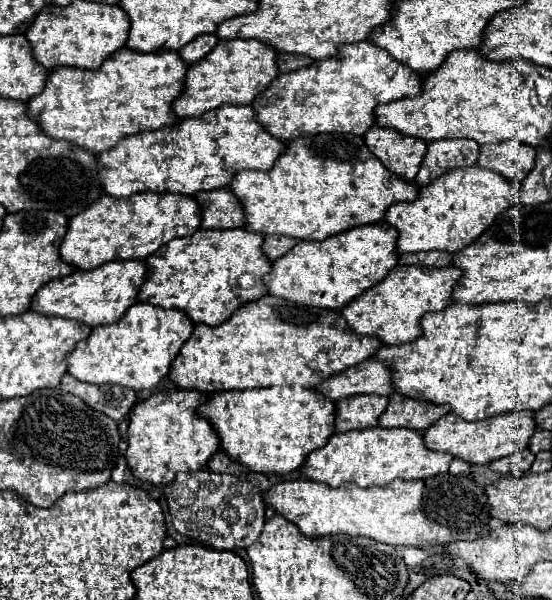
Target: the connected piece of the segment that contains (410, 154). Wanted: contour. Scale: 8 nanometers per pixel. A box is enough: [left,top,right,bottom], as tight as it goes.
[364,126,426,182]

